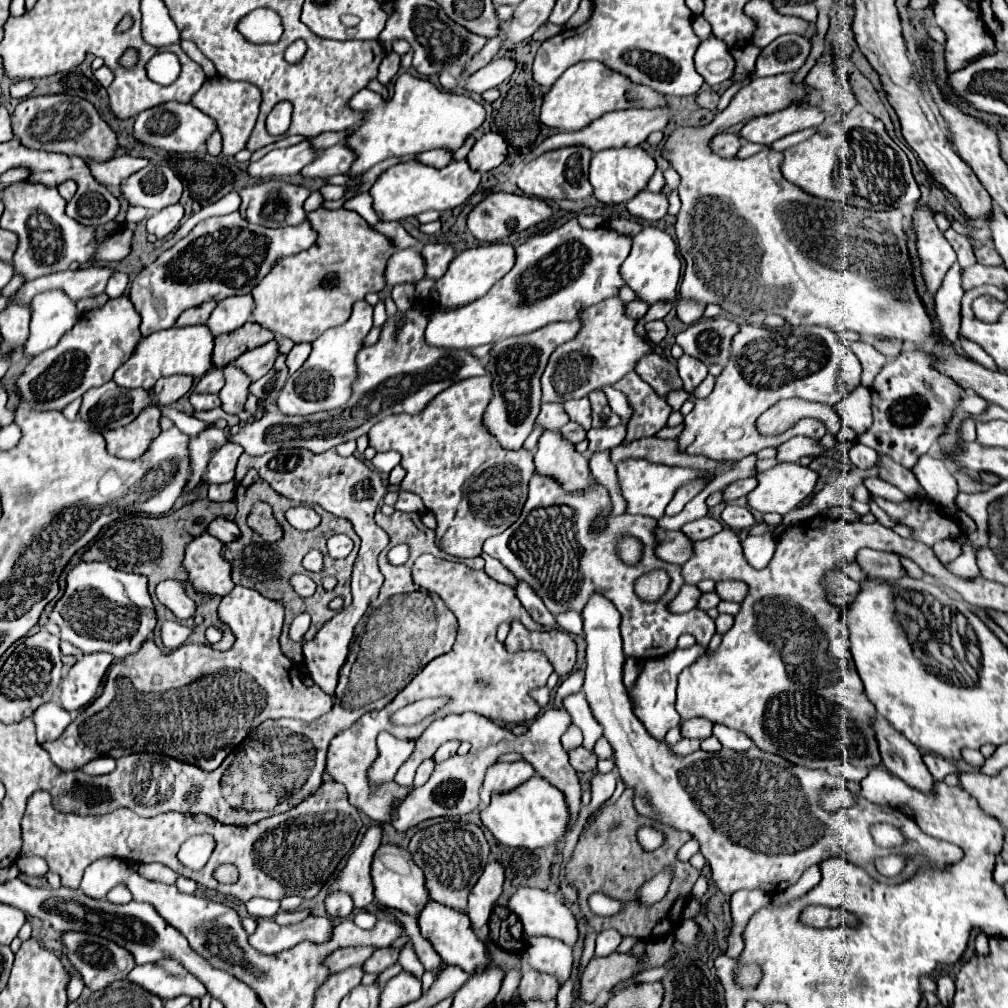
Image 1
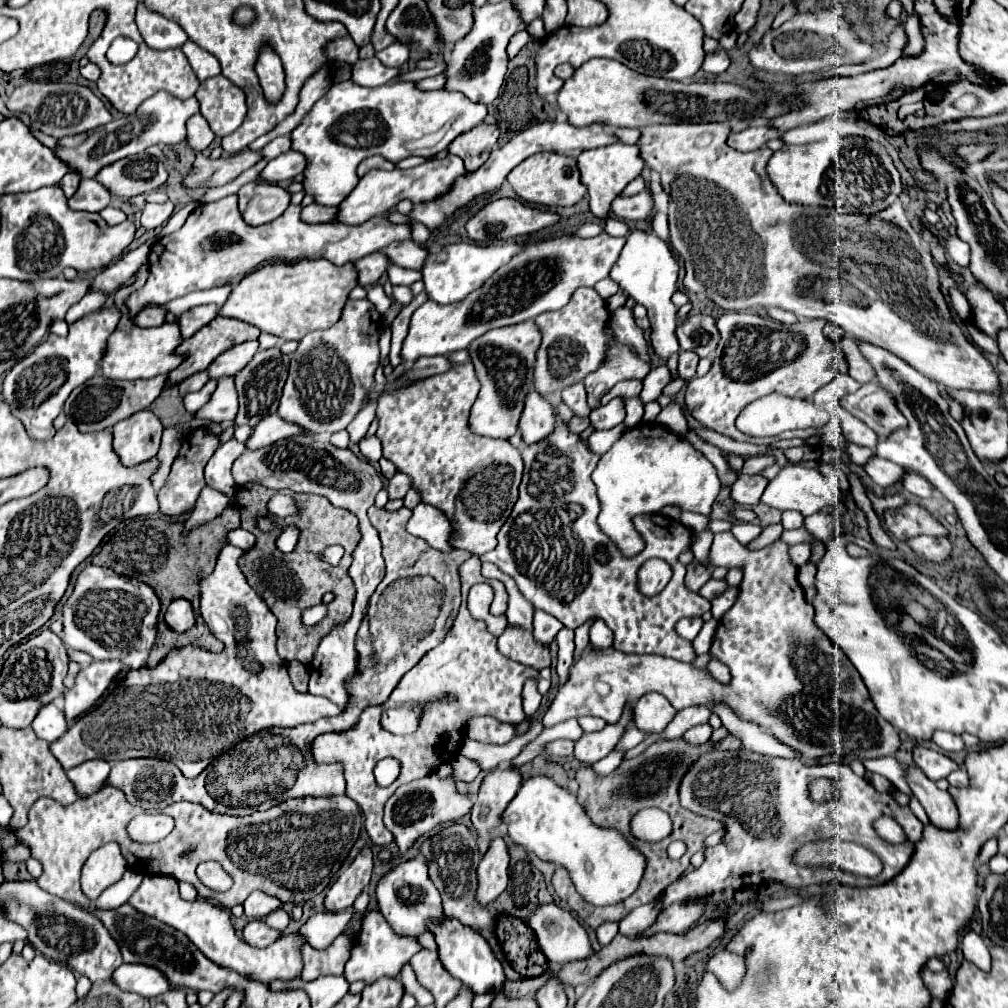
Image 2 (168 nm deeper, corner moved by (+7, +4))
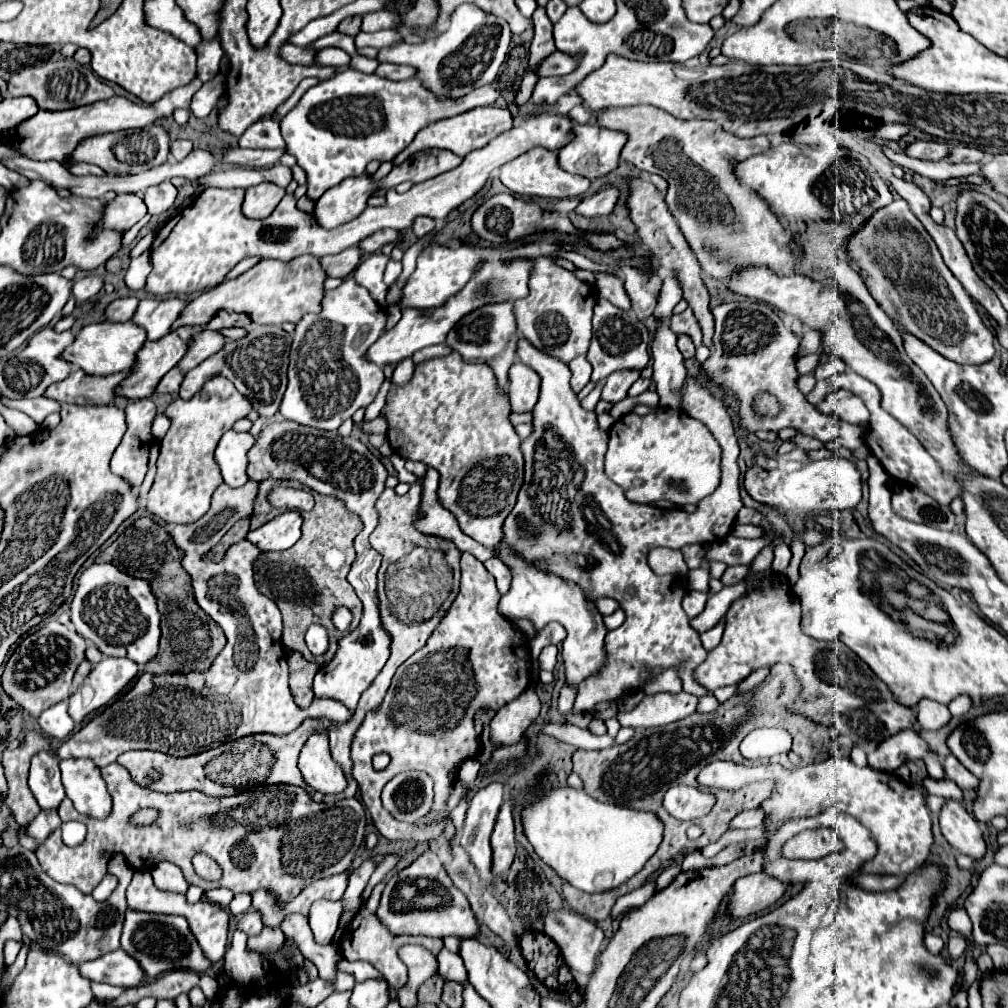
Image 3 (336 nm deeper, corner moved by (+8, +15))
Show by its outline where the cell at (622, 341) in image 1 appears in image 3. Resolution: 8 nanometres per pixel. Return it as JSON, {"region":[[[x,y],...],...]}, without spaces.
{"region":[[[549,257],[535,259],[535,273],[531,273],[531,293],[515,303],[515,315],[521,335],[539,351],[569,363],[585,355],[591,343],[591,317],[597,305],[595,287],[577,279],[571,271],[555,265]]]}

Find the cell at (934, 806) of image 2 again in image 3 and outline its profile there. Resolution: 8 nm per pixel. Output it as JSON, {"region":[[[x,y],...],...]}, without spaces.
{"region":[[[945,801],[939,813],[941,833],[949,841],[951,847],[957,851],[971,855],[973,859],[981,859],[985,855],[985,841],[977,821],[965,811],[963,803],[959,801]]]}

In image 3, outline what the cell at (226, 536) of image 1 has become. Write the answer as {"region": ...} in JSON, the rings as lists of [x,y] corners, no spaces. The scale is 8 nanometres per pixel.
{"region":[[[285,511],[263,527],[249,531],[247,539],[261,551],[285,551],[301,537],[301,523],[303,517],[297,511]]]}

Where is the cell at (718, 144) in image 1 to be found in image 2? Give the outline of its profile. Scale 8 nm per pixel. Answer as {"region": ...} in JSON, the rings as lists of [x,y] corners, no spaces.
{"region":[[[762,126],[762,128],[746,128],[738,134],[728,136],[728,144],[740,152],[750,152],[762,148],[768,140],[780,138],[780,130],[772,126]]]}

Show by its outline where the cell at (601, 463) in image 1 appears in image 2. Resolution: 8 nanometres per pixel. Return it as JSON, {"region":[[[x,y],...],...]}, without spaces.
{"region":[[[618,424],[618,426],[610,428],[610,430],[598,430],[598,432],[594,432],[590,436],[590,448],[594,452],[598,452],[598,454],[604,454],[622,436],[624,430],[626,430],[626,426],[624,424]]]}

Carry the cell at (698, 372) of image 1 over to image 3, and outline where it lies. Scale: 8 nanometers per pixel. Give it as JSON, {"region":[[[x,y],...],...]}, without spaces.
{"region":[[[679,335],[677,347],[679,347],[683,359],[691,359],[691,357],[695,357],[695,345],[693,345],[691,337],[687,337],[687,335]]]}

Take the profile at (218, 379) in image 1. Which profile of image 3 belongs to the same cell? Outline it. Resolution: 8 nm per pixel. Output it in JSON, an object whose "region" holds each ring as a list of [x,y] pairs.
{"region":[[[177,367],[171,369],[171,371],[163,377],[163,381],[159,381],[157,391],[159,391],[159,393],[175,393],[175,391],[179,391],[183,377],[185,377],[185,373],[183,373],[181,369],[177,369]]]}

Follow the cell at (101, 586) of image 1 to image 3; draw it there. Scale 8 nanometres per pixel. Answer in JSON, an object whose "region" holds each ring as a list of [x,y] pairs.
{"region":[[[93,563],[81,573],[71,601],[71,623],[83,639],[95,643],[109,657],[127,657],[137,665],[145,665],[157,655],[161,637],[157,599],[147,581],[129,577],[111,563]]]}

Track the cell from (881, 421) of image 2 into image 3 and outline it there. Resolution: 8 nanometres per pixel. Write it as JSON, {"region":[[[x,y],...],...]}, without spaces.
{"region":[[[847,389],[831,391],[817,405],[817,409],[823,413],[835,413],[835,417],[843,417],[843,421],[853,423],[853,425],[869,419],[869,411],[867,411],[863,399],[859,399],[855,393],[849,393]]]}

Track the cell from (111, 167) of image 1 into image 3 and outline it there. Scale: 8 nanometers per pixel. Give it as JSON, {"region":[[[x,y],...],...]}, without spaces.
{"region":[[[189,140],[171,142],[170,152],[177,161],[183,160],[193,150],[193,143]]]}

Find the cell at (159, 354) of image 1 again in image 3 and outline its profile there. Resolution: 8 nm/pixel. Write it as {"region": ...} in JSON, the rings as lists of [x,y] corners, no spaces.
{"region":[[[113,321],[93,323],[93,325],[83,327],[77,333],[75,343],[65,349],[63,359],[77,363],[89,375],[111,375],[111,373],[119,373],[119,371],[129,371],[135,365],[137,353],[145,345],[145,341],[147,341],[147,331],[131,321],[127,321],[127,323],[113,323]]]}

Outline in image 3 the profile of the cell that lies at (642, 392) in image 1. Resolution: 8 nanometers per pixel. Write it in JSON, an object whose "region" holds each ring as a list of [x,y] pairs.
{"region":[[[599,381],[599,383],[595,385],[595,389],[581,401],[581,407],[583,407],[583,409],[587,409],[587,411],[593,411],[593,409],[595,409],[595,405],[600,401],[603,386],[604,381]]]}

